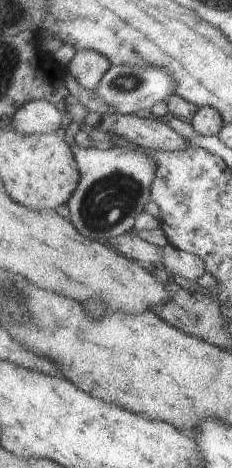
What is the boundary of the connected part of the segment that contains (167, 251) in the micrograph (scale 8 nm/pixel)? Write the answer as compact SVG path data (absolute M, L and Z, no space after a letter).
M169 243L162 248L161 264L169 276L178 274L193 282L207 273L205 262L199 256L177 249Z

